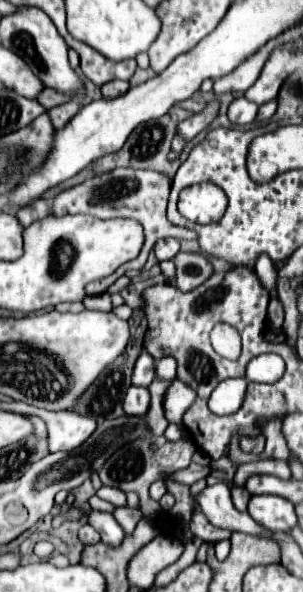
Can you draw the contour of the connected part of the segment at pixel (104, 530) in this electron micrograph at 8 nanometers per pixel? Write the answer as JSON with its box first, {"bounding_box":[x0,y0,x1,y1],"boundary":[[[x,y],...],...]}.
{"bounding_box":[88,510,124,546],"boundary":[[[90,510],[88,514],[88,524],[92,528],[96,528],[96,532],[102,536],[104,544],[112,544],[118,546],[124,538],[124,530],[120,528],[120,524],[114,520],[114,516],[110,512],[98,512],[98,510]]]}

